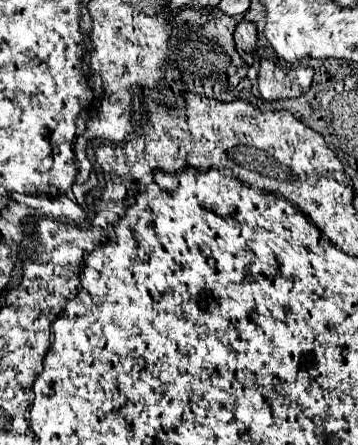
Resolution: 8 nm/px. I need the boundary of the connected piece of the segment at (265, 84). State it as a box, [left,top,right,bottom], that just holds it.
[259,59,313,101]

